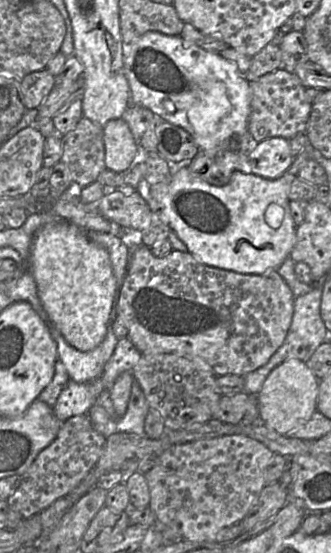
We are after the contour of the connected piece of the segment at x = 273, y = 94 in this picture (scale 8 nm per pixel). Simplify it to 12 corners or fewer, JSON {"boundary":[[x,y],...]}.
{"boundary":[[279,68],[250,83],[254,142],[304,133],[312,104]]}

